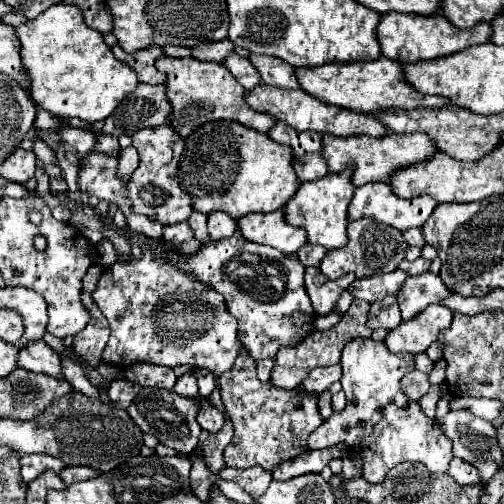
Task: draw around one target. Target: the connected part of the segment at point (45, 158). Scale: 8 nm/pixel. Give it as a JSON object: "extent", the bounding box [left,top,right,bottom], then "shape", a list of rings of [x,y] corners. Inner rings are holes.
{"extent":[34,140,58,164],"shape":[[[40,140],[34,142],[34,154],[36,154],[36,158],[42,160],[44,164],[58,164],[56,154],[48,148],[48,144],[44,144],[44,142],[40,142]]]}

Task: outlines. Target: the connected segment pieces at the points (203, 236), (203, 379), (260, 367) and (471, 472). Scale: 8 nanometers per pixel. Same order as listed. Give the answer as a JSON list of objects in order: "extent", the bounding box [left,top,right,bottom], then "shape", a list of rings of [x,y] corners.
[{"extent":[188,212,208,242],"shape":[[[192,212],[190,214],[190,218],[188,218],[188,224],[190,224],[190,228],[194,230],[194,236],[196,236],[196,240],[200,240],[200,242],[208,242],[208,230],[206,230],[206,216],[202,214],[202,212]]]},{"extent":[196,370,214,396],"shape":[[[196,370],[196,378],[198,378],[198,388],[200,388],[200,396],[208,396],[214,390],[214,376],[208,370]]]},{"extent":[256,358,274,382],"shape":[[[264,358],[264,360],[258,360],[256,362],[256,372],[258,372],[258,378],[262,382],[268,382],[270,380],[270,372],[274,368],[274,360],[272,358]]]},{"extent":[448,458,480,484],"shape":[[[452,458],[448,474],[458,482],[458,484],[480,484],[480,472],[476,472],[476,468],[472,468],[472,464]]]}]

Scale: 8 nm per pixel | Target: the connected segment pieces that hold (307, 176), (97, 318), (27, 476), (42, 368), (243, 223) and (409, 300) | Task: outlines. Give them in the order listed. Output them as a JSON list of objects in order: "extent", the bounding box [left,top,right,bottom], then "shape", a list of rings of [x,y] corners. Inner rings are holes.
[{"extent":[294,154,328,182],"shape":[[[306,154],[294,160],[294,170],[300,178],[300,182],[312,182],[320,180],[328,174],[328,164],[324,164],[322,154]]]},{"extent":[72,294,110,368],"shape":[[[82,294],[82,304],[90,310],[92,314],[92,320],[88,322],[88,326],[78,332],[74,336],[74,344],[72,348],[82,354],[94,368],[98,366],[98,362],[102,360],[102,350],[108,342],[108,336],[110,336],[110,328],[108,328],[108,320],[102,316],[100,308],[96,308],[96,304],[92,302],[92,296],[90,294]]]},{"extent":[20,454,66,482],"shape":[[[30,454],[30,456],[24,456],[20,460],[20,466],[22,466],[22,478],[26,482],[30,482],[32,478],[44,474],[46,470],[54,470],[54,472],[62,472],[66,468],[66,464],[54,456],[48,456],[48,454]]]},{"extent":[18,340,62,378],"shape":[[[36,340],[36,344],[28,344],[28,348],[20,348],[18,360],[20,360],[20,368],[62,378],[60,356],[44,340]]]},{"extent":[238,210,308,254],"shape":[[[276,210],[270,214],[246,214],[238,220],[238,228],[242,230],[242,236],[246,240],[278,248],[286,254],[296,252],[308,242],[308,238],[304,236],[304,228],[292,228],[292,224],[284,220],[284,210]]]},{"extent":[396,272,448,320],"shape":[[[426,272],[420,276],[408,276],[404,288],[400,288],[400,292],[396,294],[402,310],[402,320],[414,318],[428,304],[436,304],[446,296],[448,296],[448,288],[444,286],[438,274]]]}]

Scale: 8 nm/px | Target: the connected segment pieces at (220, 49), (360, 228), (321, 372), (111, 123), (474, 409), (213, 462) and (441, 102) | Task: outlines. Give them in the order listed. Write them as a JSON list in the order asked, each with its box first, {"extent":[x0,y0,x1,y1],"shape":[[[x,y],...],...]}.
[{"extent":[192,40,234,62],"shape":[[[220,40],[220,42],[206,42],[206,44],[198,44],[192,48],[192,56],[198,60],[206,60],[206,62],[222,62],[228,54],[234,52],[234,44],[230,40]]]},{"extent":[320,220,408,280],"shape":[[[352,220],[348,224],[348,244],[340,250],[328,250],[326,256],[320,262],[320,270],[326,278],[336,280],[346,274],[356,274],[356,278],[372,276],[380,272],[392,272],[398,268],[398,264],[404,260],[408,242],[402,238],[402,232],[388,226],[388,224],[376,224],[376,220]]]},{"extent":[302,364,342,392],"shape":[[[336,364],[336,366],[328,366],[328,368],[314,368],[308,378],[302,382],[302,390],[304,392],[324,392],[330,388],[330,384],[338,382],[340,380],[340,372],[342,372],[342,366]]]},{"extent":[102,82,172,136],"shape":[[[140,82],[106,118],[102,132],[112,136],[132,136],[140,128],[168,124],[168,116],[172,116],[172,104],[168,104],[164,84],[150,86]]]},{"extent":[450,396,502,420],"shape":[[[454,396],[450,400],[450,410],[458,410],[458,408],[468,408],[474,416],[494,420],[498,416],[498,412],[502,410],[502,404],[496,400],[486,400],[486,398],[458,398],[458,396]]]},{"extent":[202,420,232,474],"shape":[[[226,420],[224,428],[212,436],[208,436],[202,442],[202,454],[204,454],[204,462],[206,466],[216,474],[220,468],[224,468],[224,460],[222,460],[222,452],[226,448],[226,444],[232,440],[232,422]]]},{"extent":[296,56,450,114],"shape":[[[380,56],[372,62],[350,62],[350,64],[324,64],[318,68],[296,68],[296,76],[300,82],[300,88],[312,94],[314,98],[336,104],[348,110],[372,114],[372,112],[384,112],[390,108],[442,108],[450,104],[448,100],[440,96],[430,96],[416,92],[416,88],[410,88],[404,70],[398,62],[388,60],[386,56]]]}]

